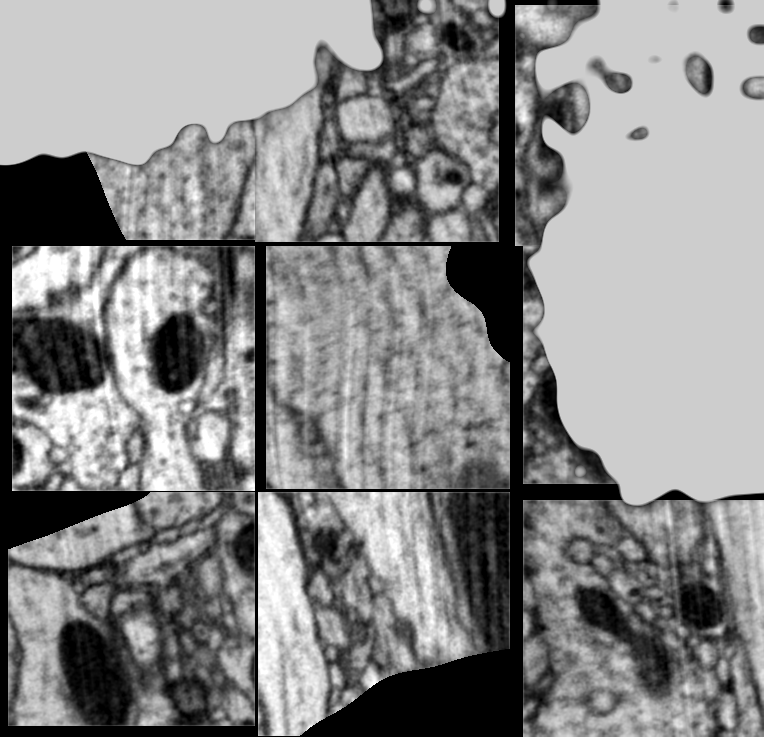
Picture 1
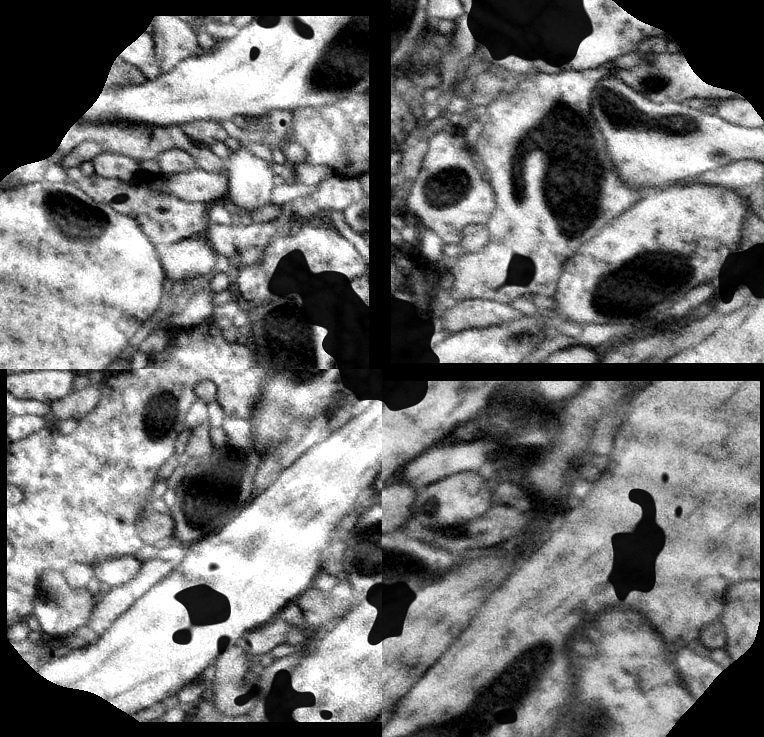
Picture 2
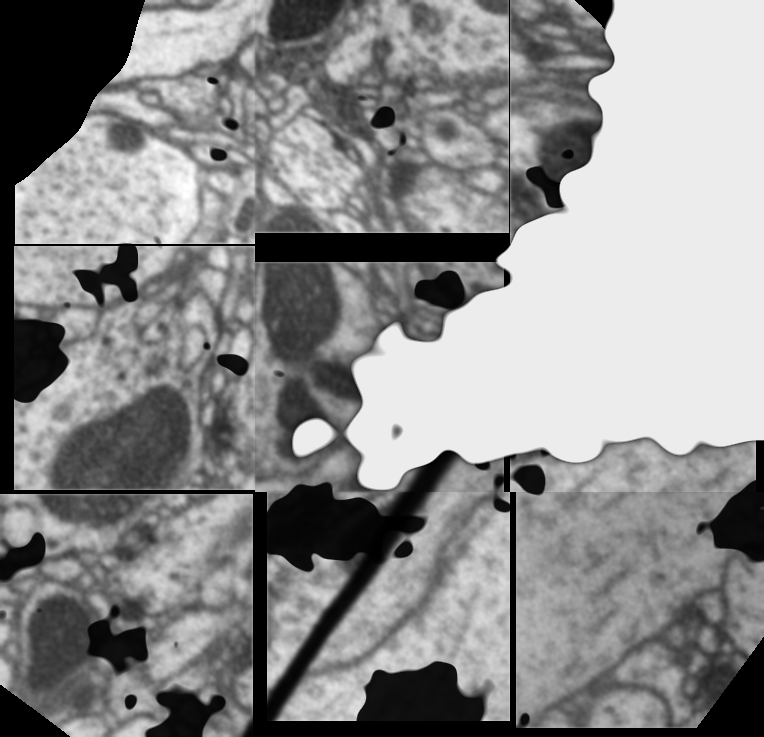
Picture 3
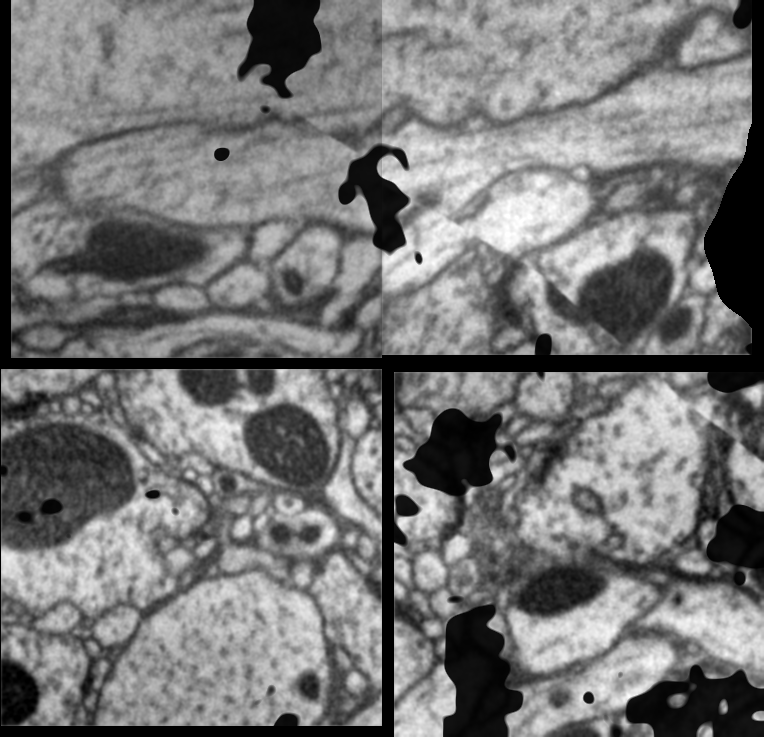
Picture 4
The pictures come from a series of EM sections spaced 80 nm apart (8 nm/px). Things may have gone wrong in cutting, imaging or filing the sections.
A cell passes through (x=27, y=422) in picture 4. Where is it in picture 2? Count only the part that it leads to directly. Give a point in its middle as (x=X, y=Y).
(x=82, y=496)

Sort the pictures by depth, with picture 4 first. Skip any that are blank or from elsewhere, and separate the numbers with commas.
4, 3, 1, 2

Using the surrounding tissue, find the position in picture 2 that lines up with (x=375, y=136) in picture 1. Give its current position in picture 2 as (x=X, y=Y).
(x=237, y=178)

